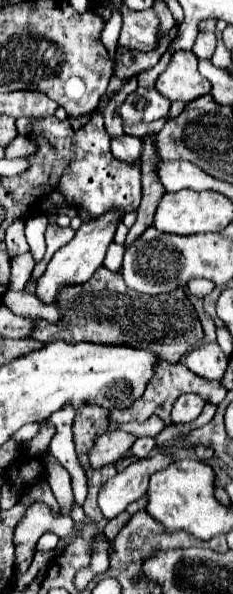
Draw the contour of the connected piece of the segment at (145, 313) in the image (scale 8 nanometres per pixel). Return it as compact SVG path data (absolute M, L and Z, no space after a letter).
M99 267L97 273L87 281L87 285L71 285L71 289L63 289L63 293L59 293L57 305L63 307L63 319L55 325L47 323L47 321L35 321L37 329L33 329L33 333L31 333L33 339L39 339L43 343L61 339L67 343L85 341L85 343L99 343L99 345L129 345L133 349L151 351L167 363L179 363L179 359L191 349L191 345L195 345L195 341L201 341L201 337L203 337L203 329L199 323L197 311L181 287L175 291L163 293L163 295L147 297L145 293L131 291L125 285L121 273L109 271L105 267Z

